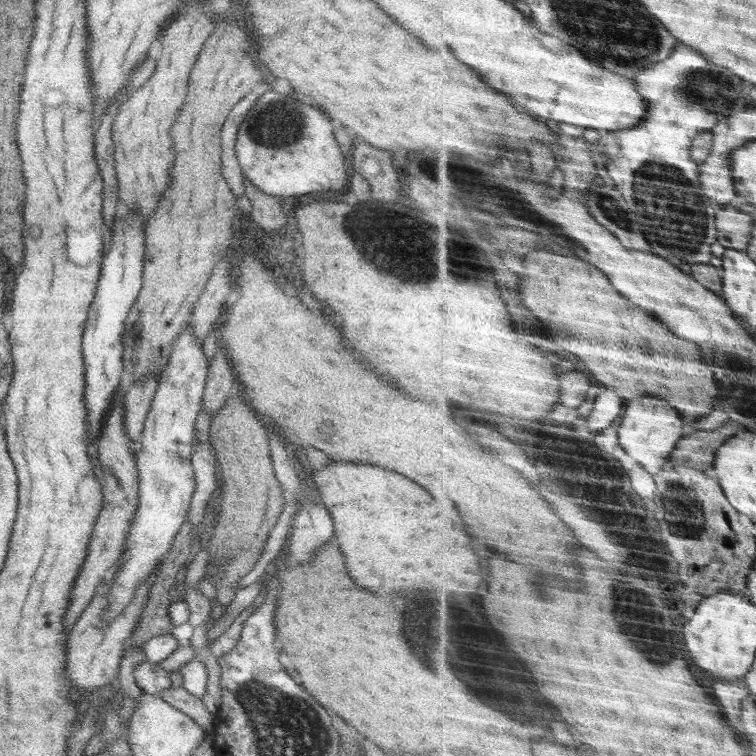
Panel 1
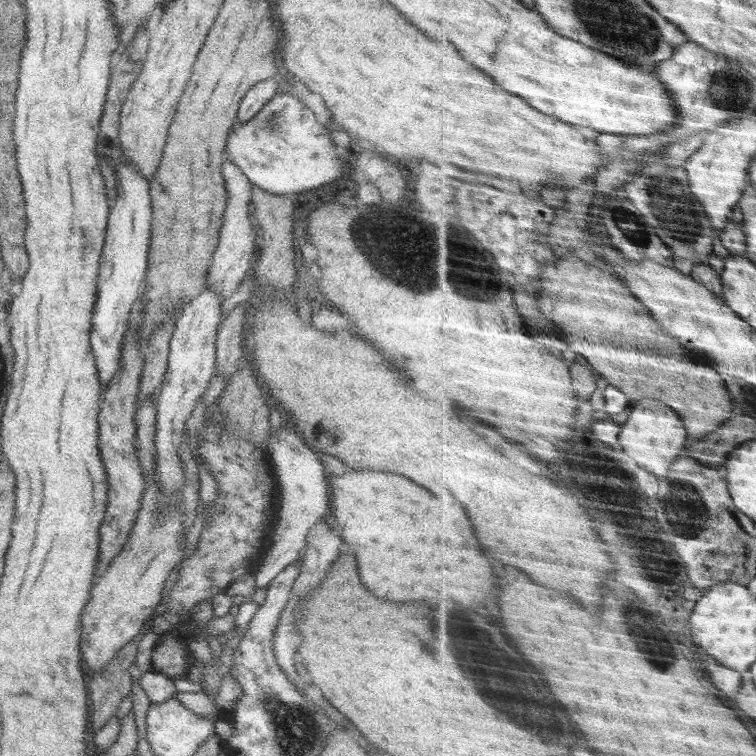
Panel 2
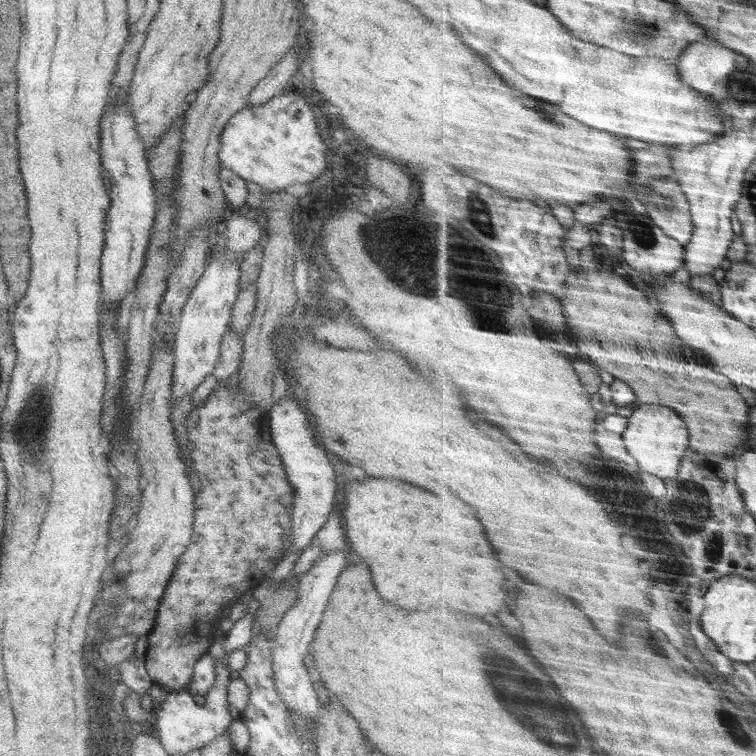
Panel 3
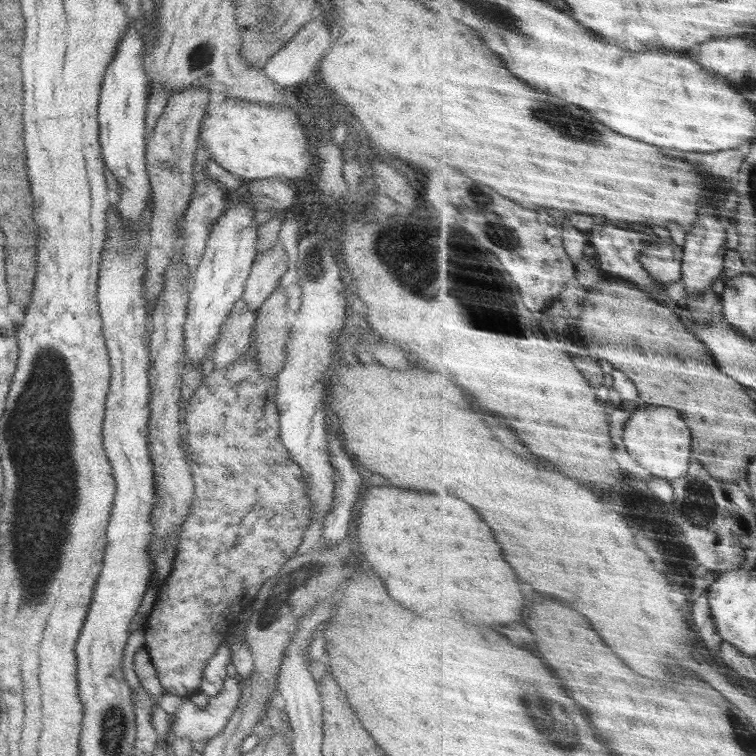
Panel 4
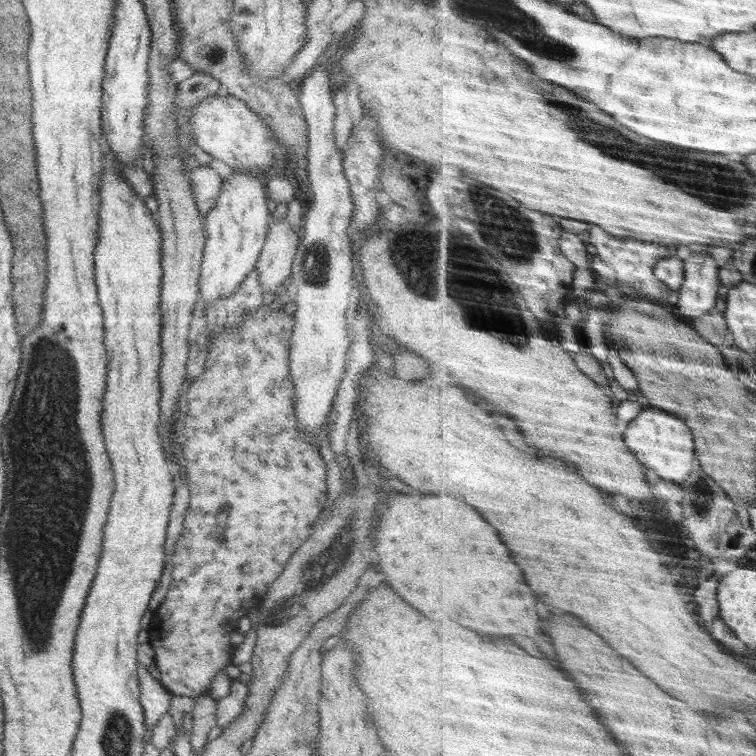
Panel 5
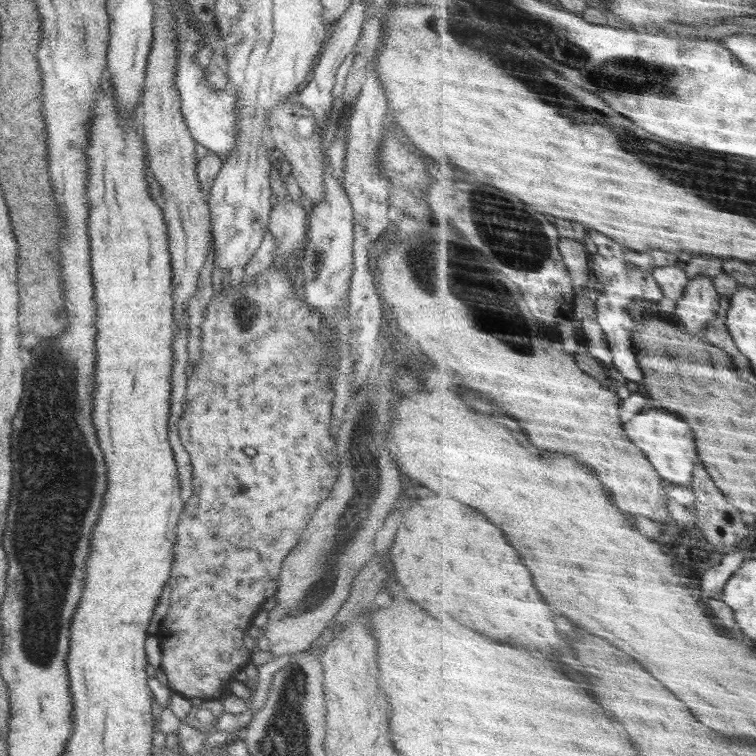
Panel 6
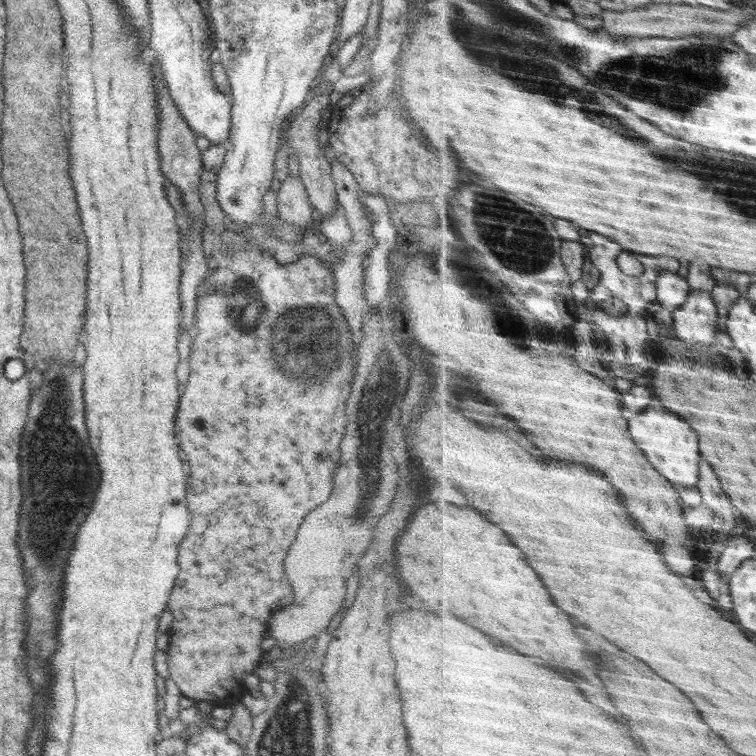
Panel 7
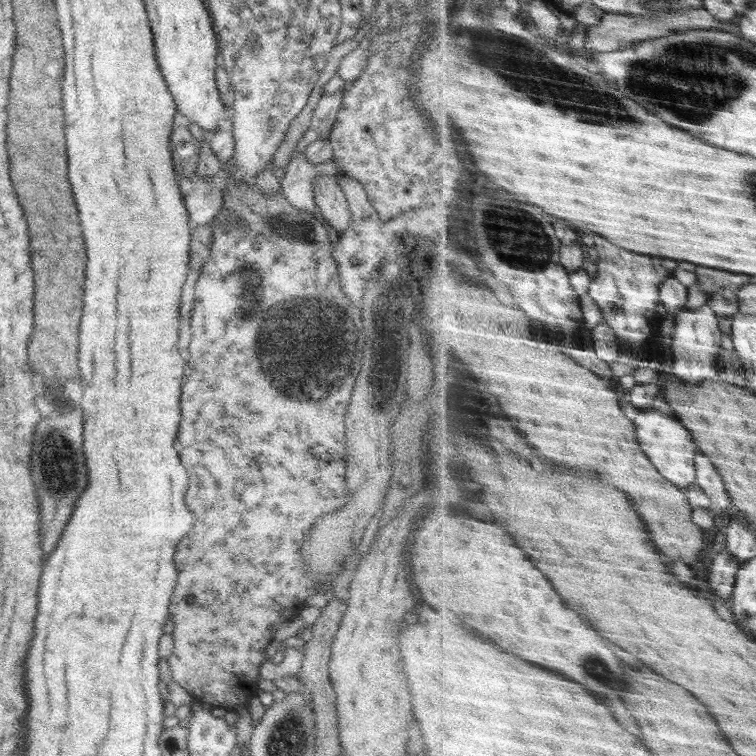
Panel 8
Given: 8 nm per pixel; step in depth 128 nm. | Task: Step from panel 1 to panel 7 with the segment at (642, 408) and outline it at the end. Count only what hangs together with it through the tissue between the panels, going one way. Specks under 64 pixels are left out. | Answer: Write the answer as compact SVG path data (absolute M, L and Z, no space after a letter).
M648 410L632 422L632 436L636 442L640 442L640 448L652 458L652 464L670 480L676 484L692 487L700 482L700 436L698 432L684 422L678 414L670 414L664 410Z

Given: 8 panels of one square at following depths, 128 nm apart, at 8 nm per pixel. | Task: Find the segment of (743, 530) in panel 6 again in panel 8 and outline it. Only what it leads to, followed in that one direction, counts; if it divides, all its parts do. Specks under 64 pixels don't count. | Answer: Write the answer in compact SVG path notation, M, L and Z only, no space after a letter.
M702 452L698 454L698 470L700 470L698 485L706 488L706 492L712 496L712 503L714 503L712 510L718 515L724 514L726 511L733 512L734 504L732 504L732 498L728 496L724 478L720 476L720 472L718 472L716 464L710 460L710 456L706 456Z

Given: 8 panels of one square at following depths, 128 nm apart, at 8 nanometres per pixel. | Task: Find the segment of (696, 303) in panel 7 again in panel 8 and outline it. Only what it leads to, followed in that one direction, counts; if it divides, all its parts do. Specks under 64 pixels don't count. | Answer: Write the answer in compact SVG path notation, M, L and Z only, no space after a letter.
M709 303L698 308L684 309L675 318L675 328L673 332L673 348L675 353L674 374L680 378L684 384L700 386L704 380L714 378L720 374L722 362L720 354L722 347L722 330L718 322L718 314Z

